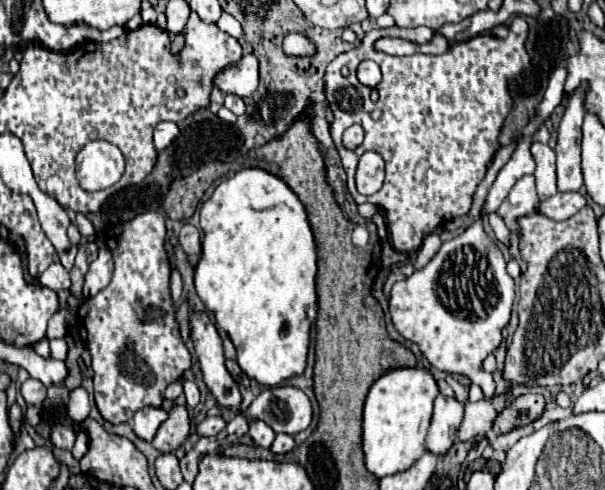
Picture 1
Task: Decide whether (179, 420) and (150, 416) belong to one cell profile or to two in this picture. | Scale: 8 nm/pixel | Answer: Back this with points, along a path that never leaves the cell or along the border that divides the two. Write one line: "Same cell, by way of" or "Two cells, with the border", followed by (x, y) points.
Two cells, with the border (152, 442), (155, 438), (155, 435), (157, 434), (157, 431), (159, 430), (159, 427), (161, 427), (161, 425), (169, 418), (169, 413)

